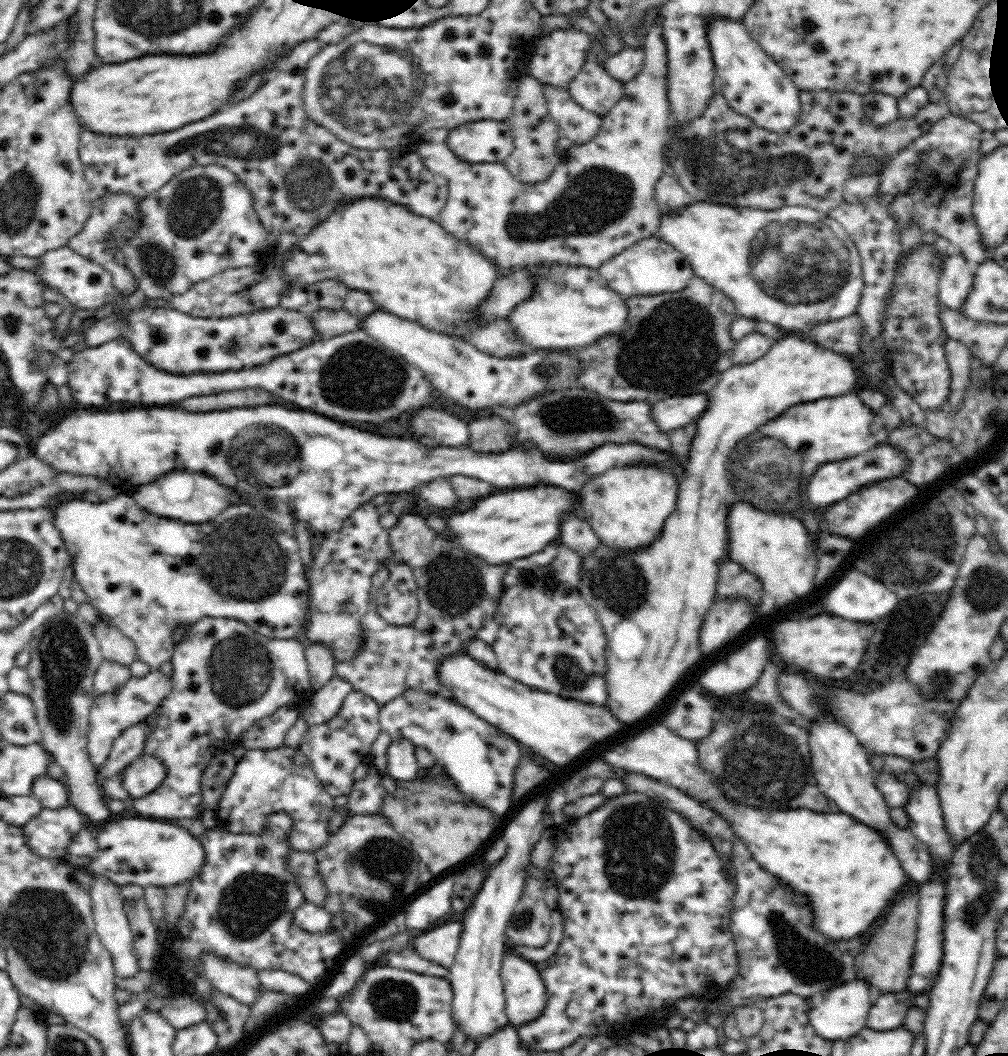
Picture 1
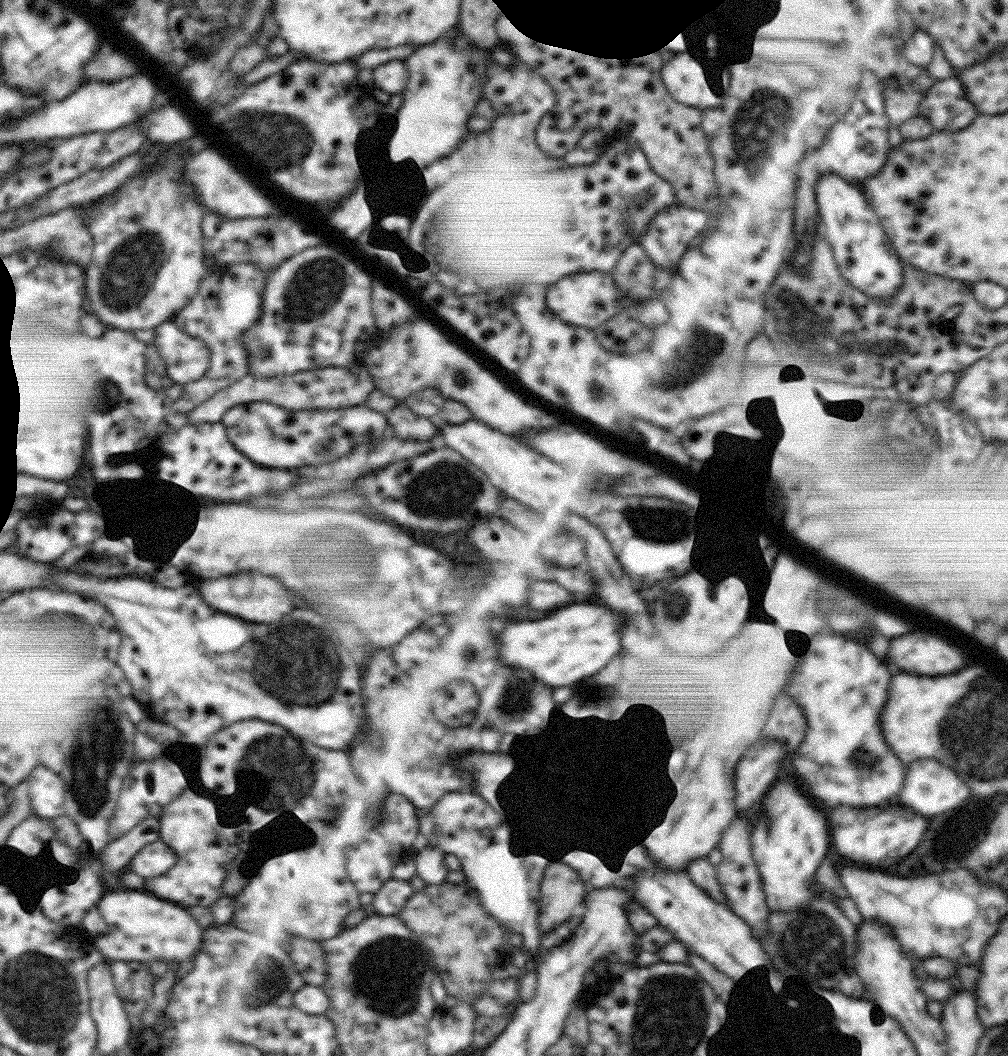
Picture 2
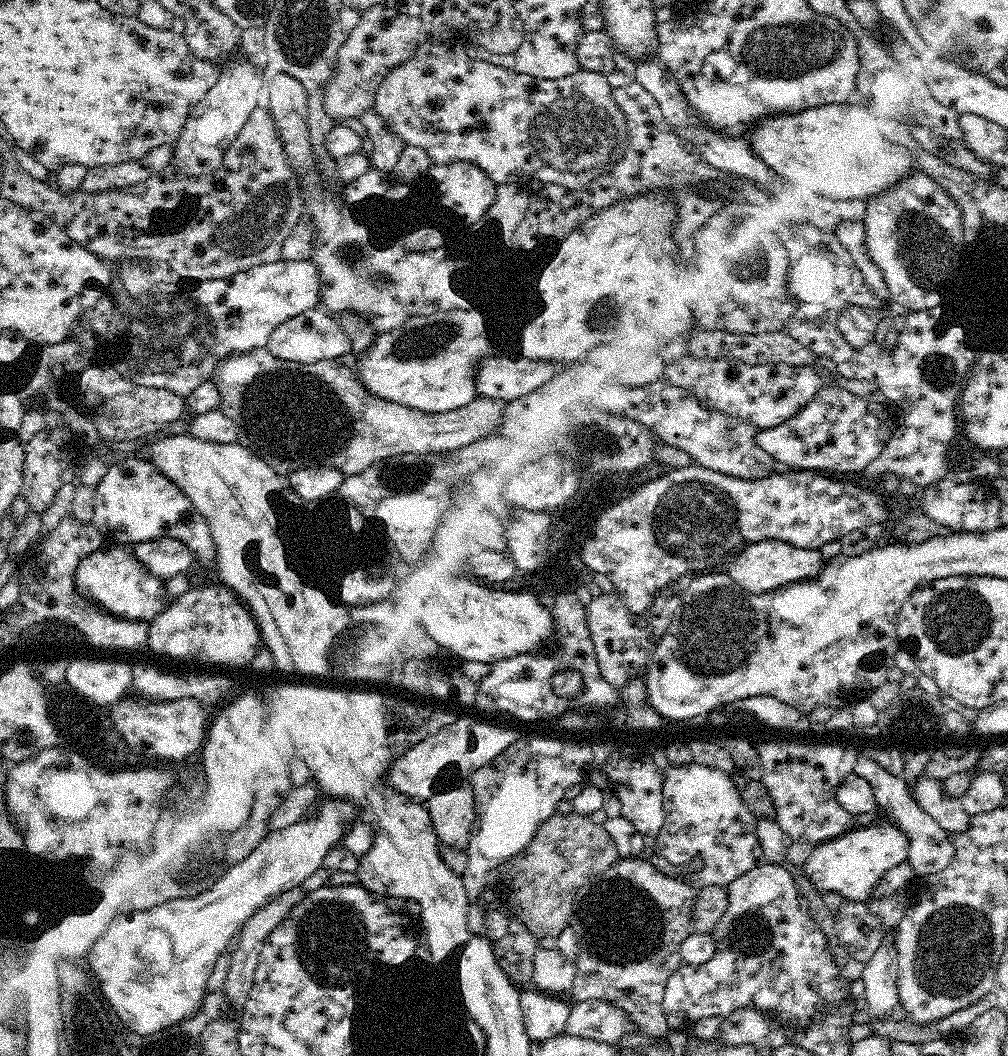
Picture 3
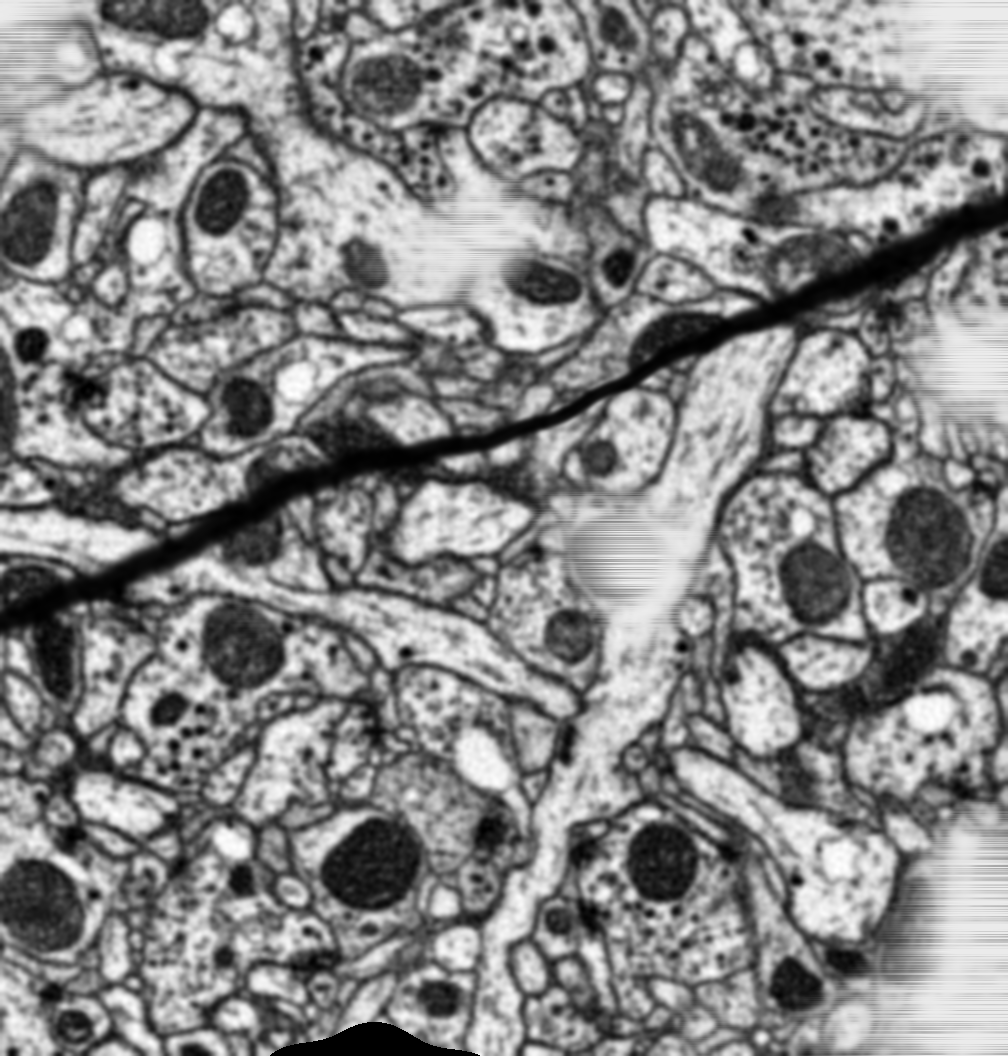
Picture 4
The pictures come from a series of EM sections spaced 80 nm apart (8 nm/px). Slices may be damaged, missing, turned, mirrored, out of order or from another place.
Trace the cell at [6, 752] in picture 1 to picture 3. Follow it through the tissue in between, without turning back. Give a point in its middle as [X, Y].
[985, 792]

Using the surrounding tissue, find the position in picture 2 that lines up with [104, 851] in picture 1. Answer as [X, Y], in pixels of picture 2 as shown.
[110, 927]

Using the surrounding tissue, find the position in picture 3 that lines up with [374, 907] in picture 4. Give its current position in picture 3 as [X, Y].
[625, 967]

